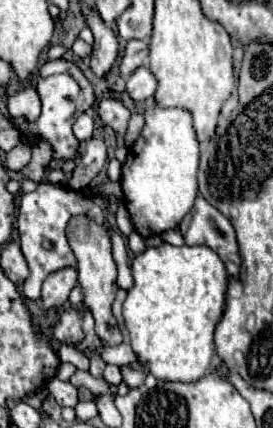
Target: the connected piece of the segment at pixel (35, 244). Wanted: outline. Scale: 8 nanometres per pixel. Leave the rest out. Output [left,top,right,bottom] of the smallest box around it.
[17,182,105,300]

